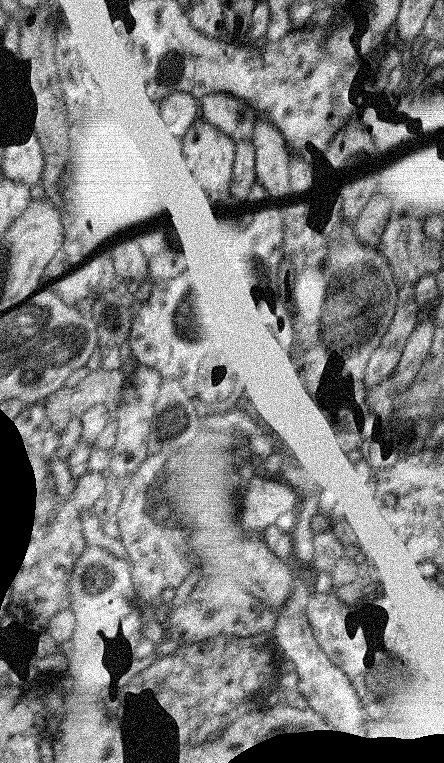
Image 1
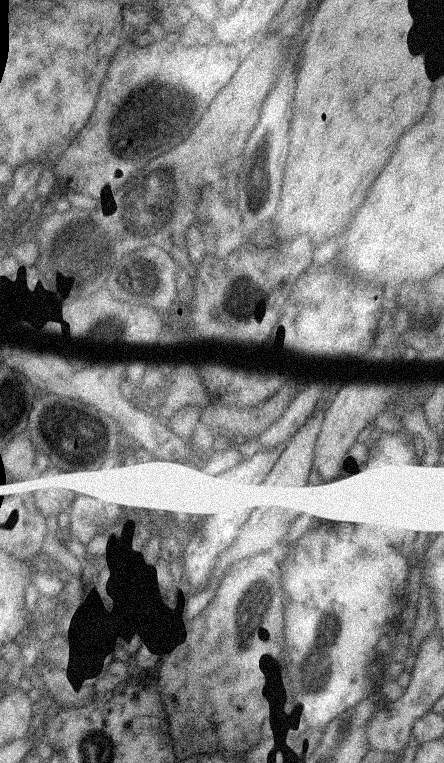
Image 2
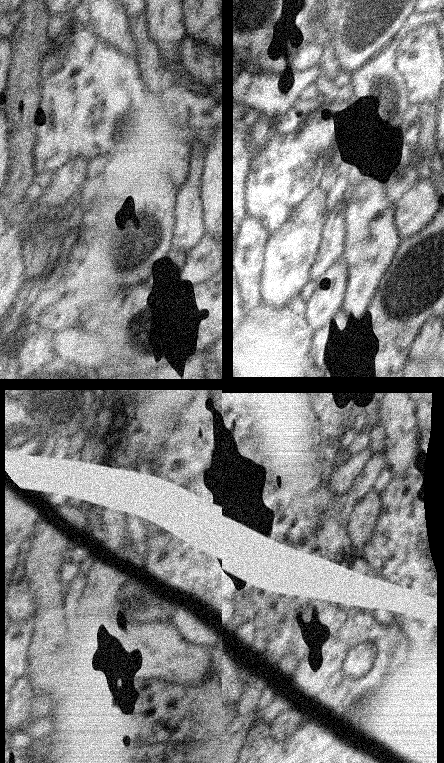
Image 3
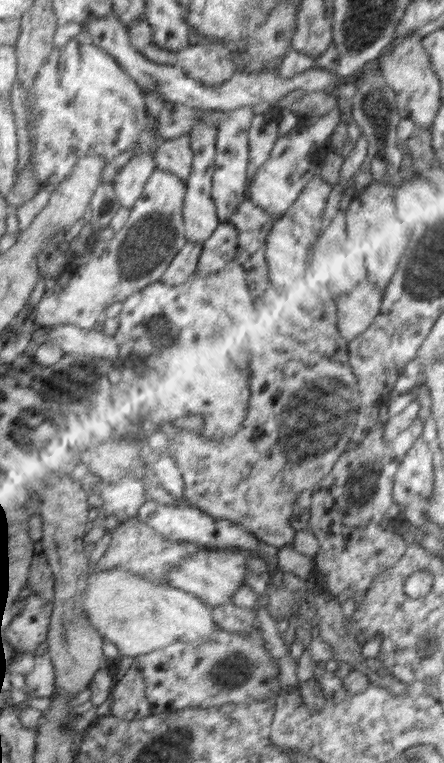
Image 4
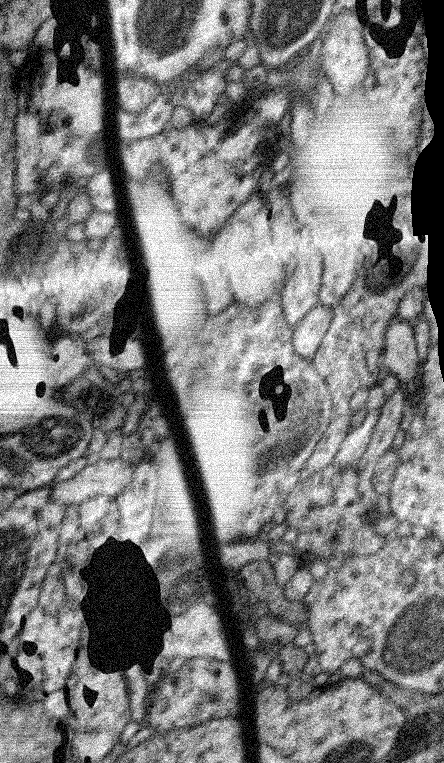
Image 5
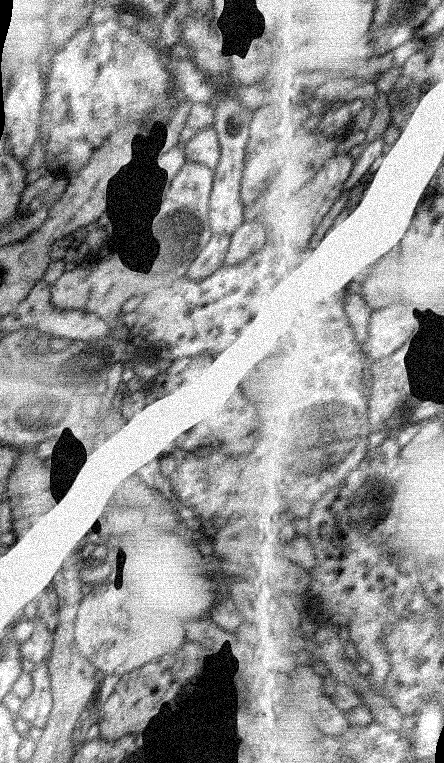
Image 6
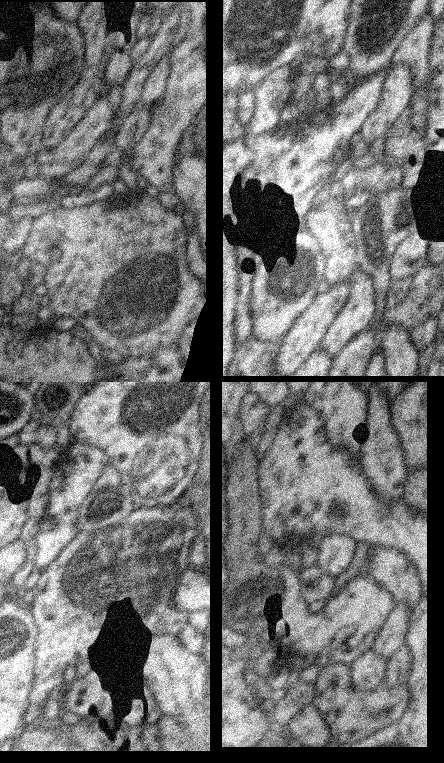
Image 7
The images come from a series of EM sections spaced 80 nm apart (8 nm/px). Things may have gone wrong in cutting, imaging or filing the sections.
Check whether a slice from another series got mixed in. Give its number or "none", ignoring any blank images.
2

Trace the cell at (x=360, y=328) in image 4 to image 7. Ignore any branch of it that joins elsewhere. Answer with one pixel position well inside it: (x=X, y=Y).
(x=69, y=6)

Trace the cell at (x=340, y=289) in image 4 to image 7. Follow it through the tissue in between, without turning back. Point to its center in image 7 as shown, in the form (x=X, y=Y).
(x=308, y=335)

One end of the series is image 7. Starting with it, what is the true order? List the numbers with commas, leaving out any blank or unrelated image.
7, 1, 5, 3, 4, 6

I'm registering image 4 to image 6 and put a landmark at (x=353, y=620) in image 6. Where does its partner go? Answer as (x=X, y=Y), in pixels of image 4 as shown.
(x=352, y=593)

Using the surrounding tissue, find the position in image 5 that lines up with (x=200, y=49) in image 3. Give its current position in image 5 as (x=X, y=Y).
(x=124, y=67)

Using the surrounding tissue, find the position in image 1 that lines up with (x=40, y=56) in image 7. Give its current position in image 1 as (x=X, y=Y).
(x=349, y=298)

